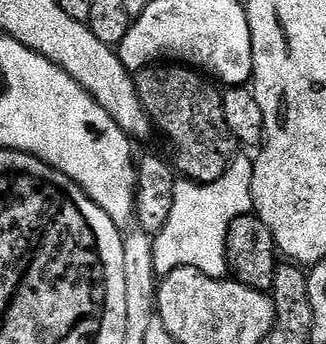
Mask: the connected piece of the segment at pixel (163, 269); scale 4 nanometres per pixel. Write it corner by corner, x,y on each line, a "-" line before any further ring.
237,155
231,166
213,183
198,185
196,181
176,180
173,191
173,211
169,223
154,234
153,263
160,278
167,277
181,267
193,267
210,277
228,276
227,232
233,219
248,216
253,209
253,161
249,156

